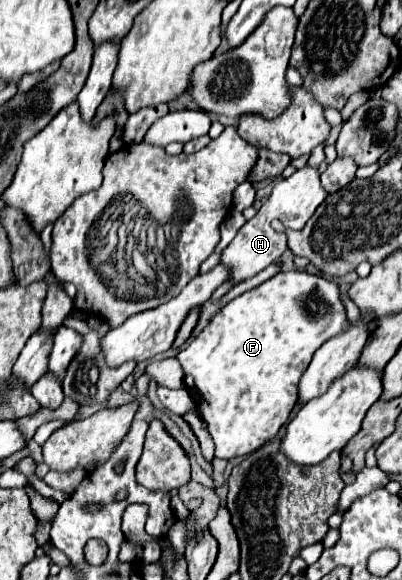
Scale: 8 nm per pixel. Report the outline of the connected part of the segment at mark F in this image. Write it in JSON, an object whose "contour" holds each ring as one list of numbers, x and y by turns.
{"contour":[[280,271,276,273,272,279,268,279,266,283,262,283,260,287,256,289,250,289,246,291,244,295,232,299,210,323,208,327,186,347,182,347,182,351,176,355,176,359,180,361,182,369,184,369,184,385,196,405,196,409,202,413,206,425,208,425,208,433,212,435,212,441,214,441,214,457,216,459,234,459,234,457,244,457,252,451,256,451,258,447,262,447,264,443,268,443,270,439,276,437,276,433,280,431,280,427,288,421,296,401,298,401,298,381,300,381,300,375,306,371,306,367,310,365,310,359,314,355,314,351,324,343,328,341,330,337,338,335,344,331,344,325,346,325,346,311,344,311,344,305,340,301,340,289,334,281,328,281,328,279,322,279,322,277,316,277,316,275,310,275,306,271]]}

